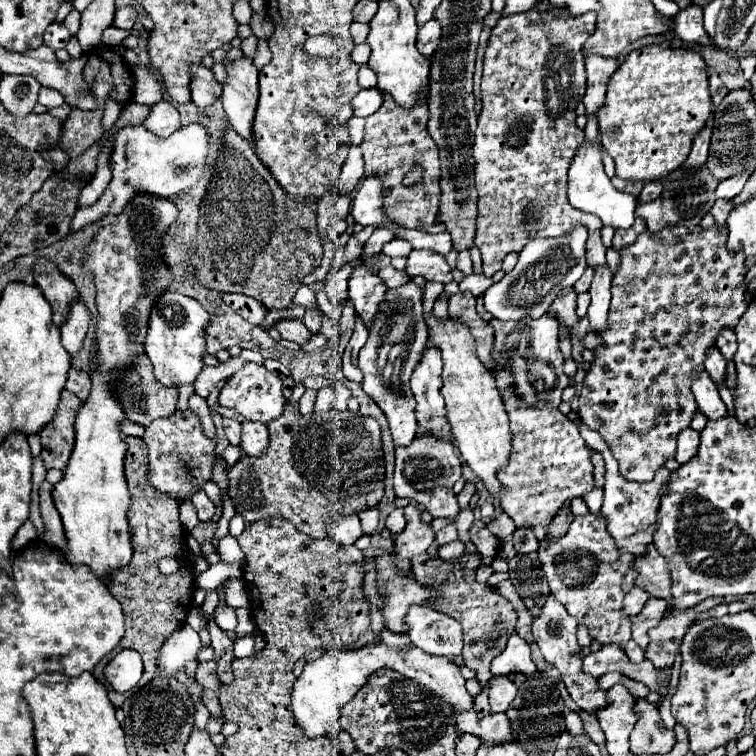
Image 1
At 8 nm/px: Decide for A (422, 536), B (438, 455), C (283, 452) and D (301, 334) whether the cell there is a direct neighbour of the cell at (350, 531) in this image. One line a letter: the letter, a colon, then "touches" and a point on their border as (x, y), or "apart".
A: apart
B: apart
C: touches (338, 518)
D: apart

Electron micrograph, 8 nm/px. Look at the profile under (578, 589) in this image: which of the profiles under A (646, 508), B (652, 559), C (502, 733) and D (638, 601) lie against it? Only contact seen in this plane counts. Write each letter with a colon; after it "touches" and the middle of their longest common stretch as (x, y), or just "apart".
A: touches (613, 538)
B: touches (634, 569)
C: apart
D: touches (621, 605)

